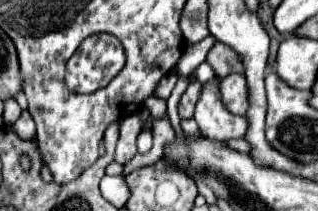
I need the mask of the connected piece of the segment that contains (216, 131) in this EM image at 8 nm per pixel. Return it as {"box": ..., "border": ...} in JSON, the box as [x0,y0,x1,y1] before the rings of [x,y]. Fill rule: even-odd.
{"box":[193,76,249,140],"border":[[[219,76],[203,84],[193,116],[199,124],[199,130],[211,136],[213,140],[243,138],[249,128],[245,116],[235,116],[223,106],[221,92],[219,92]]]}

